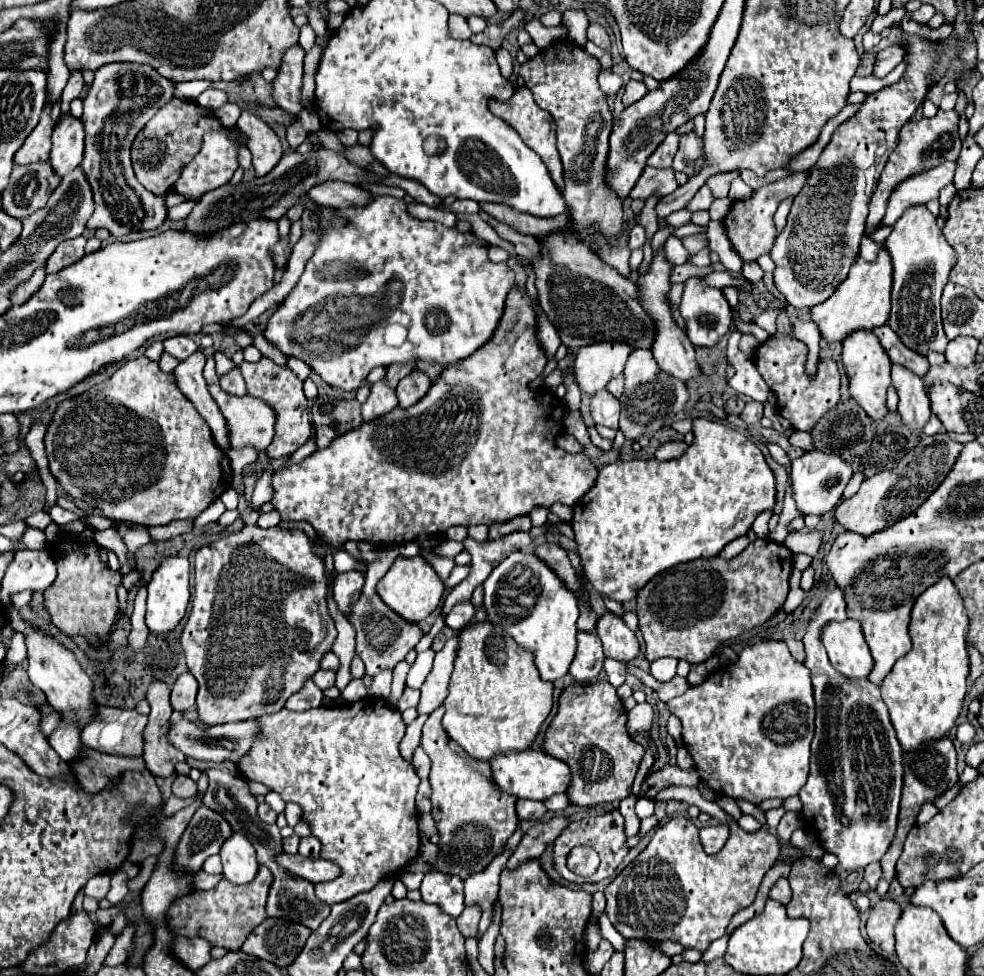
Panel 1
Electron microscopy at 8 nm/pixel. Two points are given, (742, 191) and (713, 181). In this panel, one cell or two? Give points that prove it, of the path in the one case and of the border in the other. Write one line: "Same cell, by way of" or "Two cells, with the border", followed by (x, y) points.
Two cells, with the border (728, 197), (730, 191), (730, 182), (736, 176), (740, 176)

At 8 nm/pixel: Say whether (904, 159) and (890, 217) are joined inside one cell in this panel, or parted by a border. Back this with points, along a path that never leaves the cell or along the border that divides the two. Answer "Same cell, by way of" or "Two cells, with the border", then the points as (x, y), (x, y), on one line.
Two cells, with the border (882, 224), (888, 202), (891, 195), (895, 192), (897, 185), (931, 169)

